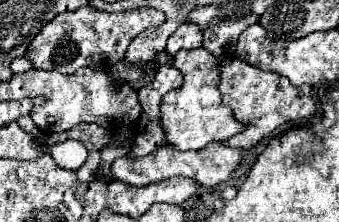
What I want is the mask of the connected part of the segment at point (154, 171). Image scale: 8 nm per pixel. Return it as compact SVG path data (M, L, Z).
M213 142L209 146L205 146L203 150L189 150L189 152L177 152L177 148L169 148L169 146L161 146L155 152L143 156L143 158L117 158L113 162L113 176L117 176L117 180L127 182L127 184L135 184L135 186L143 186L143 184L151 184L151 182L159 182L159 180L167 180L167 178L175 178L175 176L187 176L197 180L203 186L215 186L221 182L227 182L231 172L239 166L241 156L243 156L243 148L231 148L223 142Z

